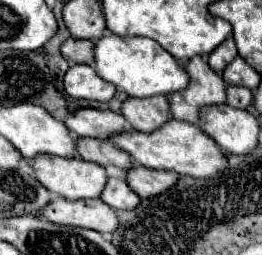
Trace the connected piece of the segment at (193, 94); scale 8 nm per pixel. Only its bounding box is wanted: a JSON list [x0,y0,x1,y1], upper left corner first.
[171,57,227,123]

